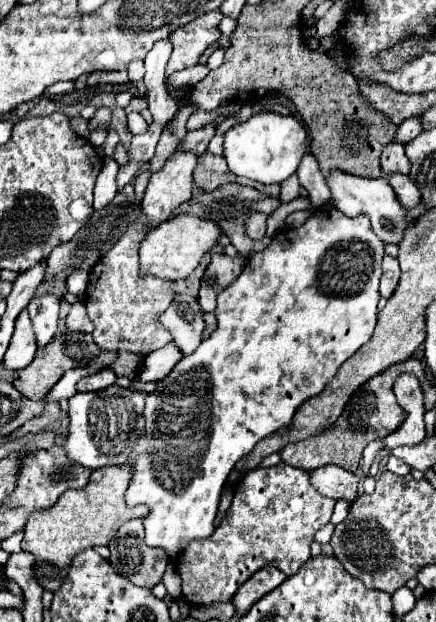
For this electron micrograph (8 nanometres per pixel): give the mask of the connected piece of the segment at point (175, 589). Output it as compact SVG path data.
M171 564L167 566L167 570L165 570L165 574L163 574L163 584L165 584L167 592L169 592L173 598L179 598L179 596L181 596L181 578L179 578L175 566L171 566Z

